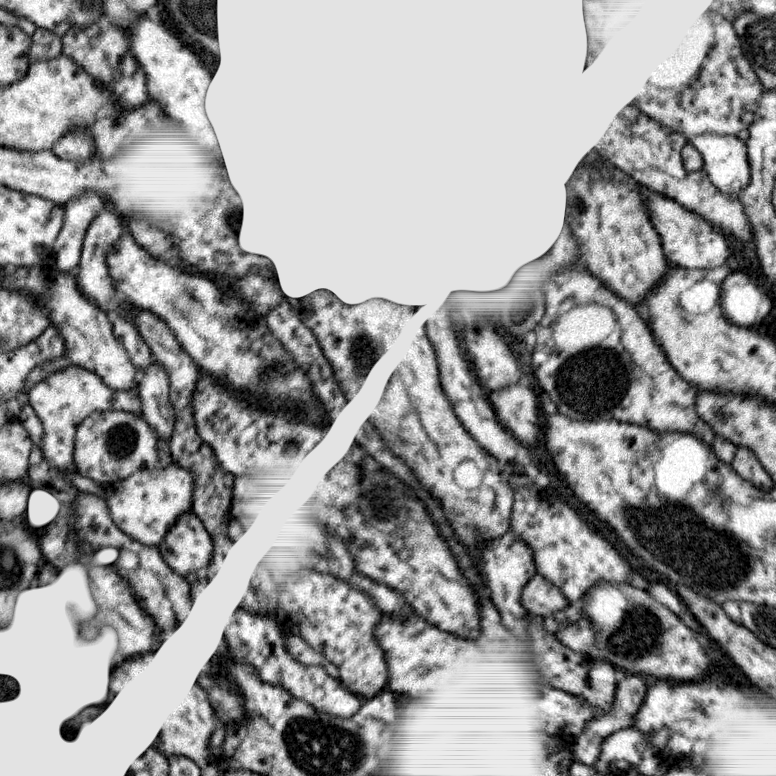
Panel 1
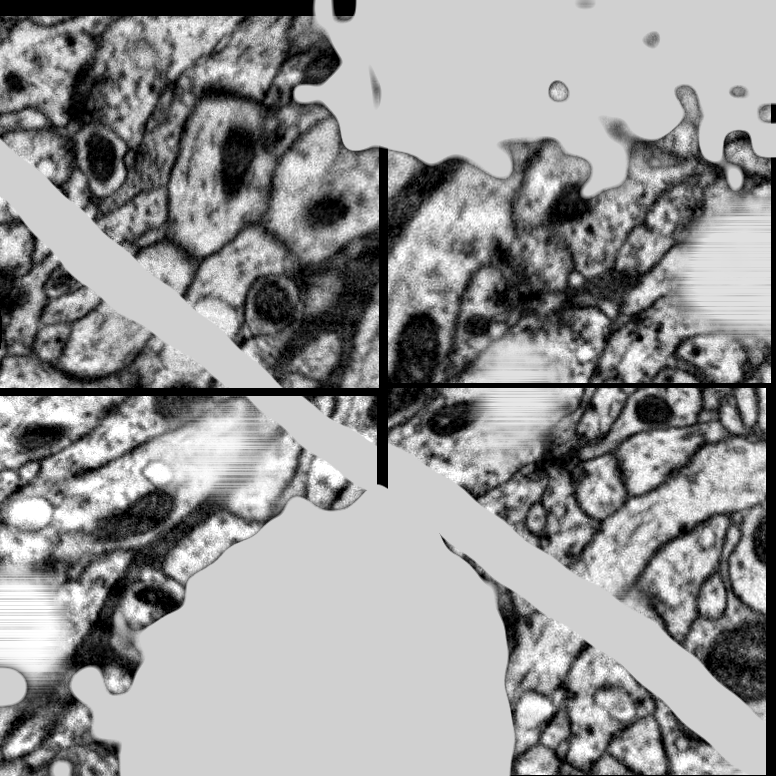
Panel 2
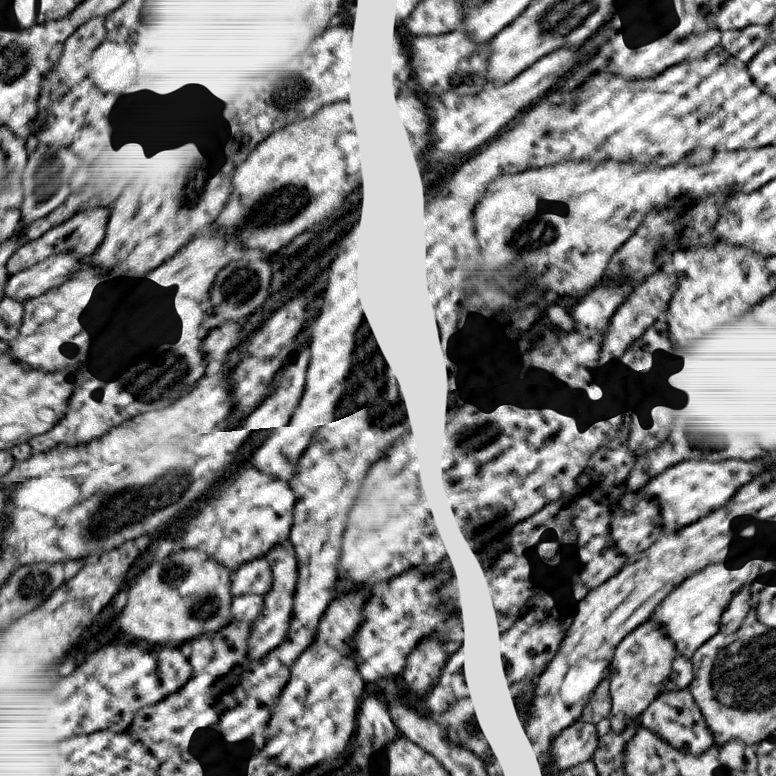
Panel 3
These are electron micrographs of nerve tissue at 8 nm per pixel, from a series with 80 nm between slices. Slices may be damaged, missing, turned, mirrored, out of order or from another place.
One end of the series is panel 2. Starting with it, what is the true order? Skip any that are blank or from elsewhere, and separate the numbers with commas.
2, 3, 1

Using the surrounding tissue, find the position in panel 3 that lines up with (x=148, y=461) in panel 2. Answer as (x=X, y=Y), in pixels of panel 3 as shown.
(x=138, y=439)

